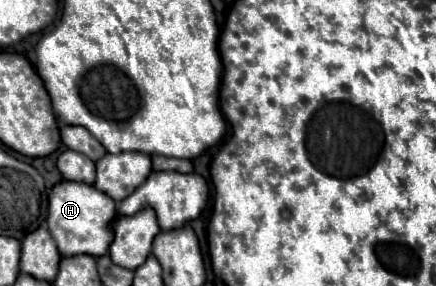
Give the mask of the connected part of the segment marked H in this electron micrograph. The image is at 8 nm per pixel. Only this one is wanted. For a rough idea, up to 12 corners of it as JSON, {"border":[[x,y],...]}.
{"border":[[61,181],[47,225],[61,255],[107,253],[115,201]]}

